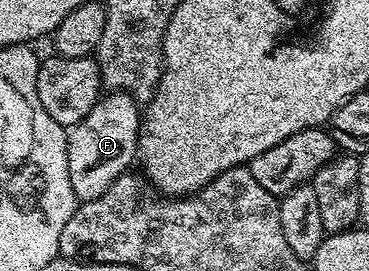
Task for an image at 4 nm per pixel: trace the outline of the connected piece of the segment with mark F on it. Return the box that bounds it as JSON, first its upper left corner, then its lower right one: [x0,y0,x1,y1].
[67,91,140,202]

